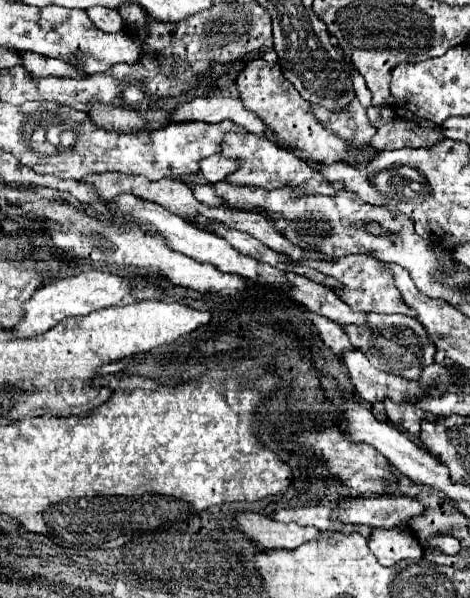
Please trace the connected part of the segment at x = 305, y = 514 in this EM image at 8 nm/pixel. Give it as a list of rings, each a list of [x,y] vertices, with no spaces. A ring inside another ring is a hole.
[[[311,505],[311,507],[287,507],[287,509],[277,509],[273,511],[269,517],[273,521],[281,521],[281,523],[299,523],[299,525],[313,525],[317,529],[331,529],[331,531],[341,531],[341,533],[349,533],[349,531],[357,531],[363,537],[369,537],[369,527],[361,527],[361,525],[345,525],[341,521],[333,521],[329,519],[331,515],[329,507],[321,507],[321,505]]]

